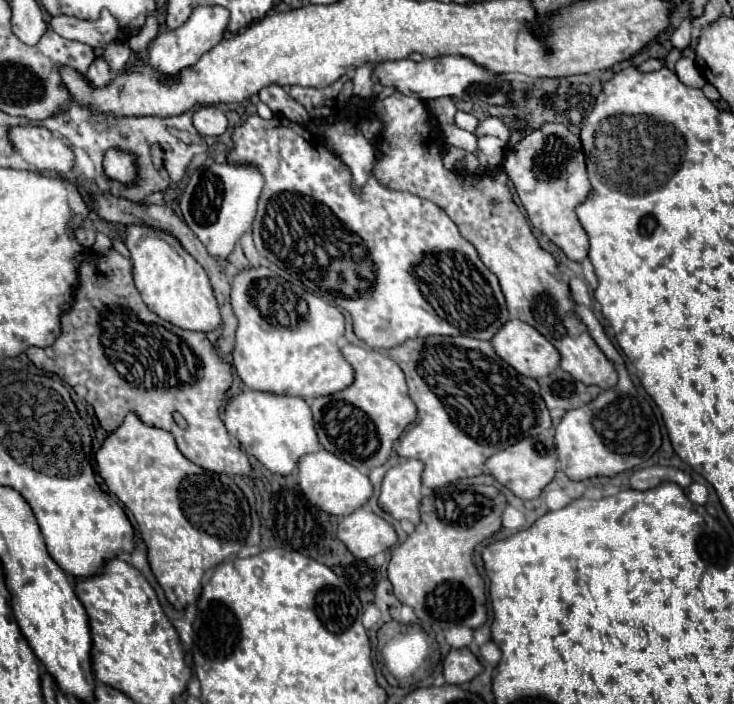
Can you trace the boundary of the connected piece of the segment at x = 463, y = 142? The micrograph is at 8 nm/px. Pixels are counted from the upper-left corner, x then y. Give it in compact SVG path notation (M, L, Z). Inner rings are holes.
M446 124L446 126L442 126L442 134L444 134L446 142L452 146L464 148L468 152L478 152L478 138L472 132L466 132L454 124Z

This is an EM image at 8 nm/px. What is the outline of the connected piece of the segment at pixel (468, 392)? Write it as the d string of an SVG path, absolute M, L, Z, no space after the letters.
M428 336L408 340L400 348L392 348L388 354L406 374L410 396L418 406L418 422L402 434L394 450L402 458L418 458L424 462L426 468L422 474L422 484L428 488L442 488L460 478L478 476L482 474L480 466L494 452L506 450L510 444L516 444L522 438L538 436L552 426L538 382L518 374L494 352L490 342L468 336Z

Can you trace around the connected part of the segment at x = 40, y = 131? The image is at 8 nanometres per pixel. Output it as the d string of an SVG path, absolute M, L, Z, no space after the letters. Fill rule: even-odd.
M10 126L8 128L8 138L10 138L14 150L28 164L32 164L40 172L52 172L52 174L66 176L72 170L72 166L74 166L74 152L64 142L54 140L50 136L50 132L46 128L42 128L42 126Z

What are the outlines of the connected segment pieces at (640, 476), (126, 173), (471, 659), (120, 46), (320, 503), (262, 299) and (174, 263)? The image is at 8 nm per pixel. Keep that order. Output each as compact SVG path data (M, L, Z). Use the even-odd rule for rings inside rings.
M648 466L634 472L630 478L630 486L634 490L650 490L662 482L674 482L682 488L688 488L692 484L692 478L686 472L670 466Z
M110 148L104 154L104 174L110 180L118 180L122 184L134 184L138 180L138 166L136 166L136 156L128 154L126 150Z
M468 648L450 650L450 654L442 662L442 668L448 684L470 682L474 676L478 676L484 670L480 660Z
M112 42L110 46L104 48L104 56L110 62L112 74L118 74L124 70L124 66L130 60L130 54L132 54L132 50L130 50L128 42Z
M326 450L306 454L306 456L300 458L300 462L298 462L298 482L300 482L300 488L302 488L304 496L314 506L318 506L320 510L324 510L328 514L334 514L334 516L348 516L350 512L364 506L374 492L372 482L366 474L362 474L358 468L344 462L342 458L336 458L332 452L326 452Z
M250 268L232 280L232 308L238 318L232 366L250 390L312 400L354 382L354 370L338 348L346 322L336 306L286 282L270 268Z
M128 226L126 246L132 254L134 282L144 304L162 320L196 332L214 332L220 326L220 308L214 298L210 280L204 268L182 248L168 232L148 226Z

